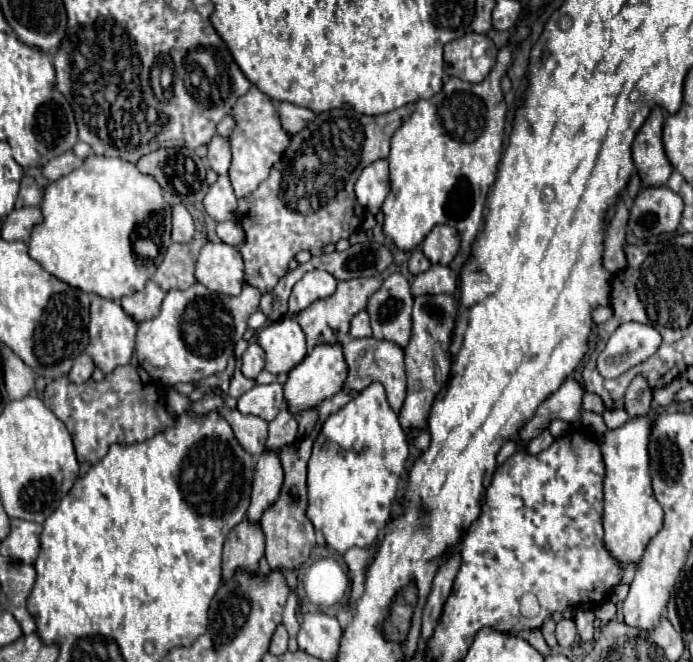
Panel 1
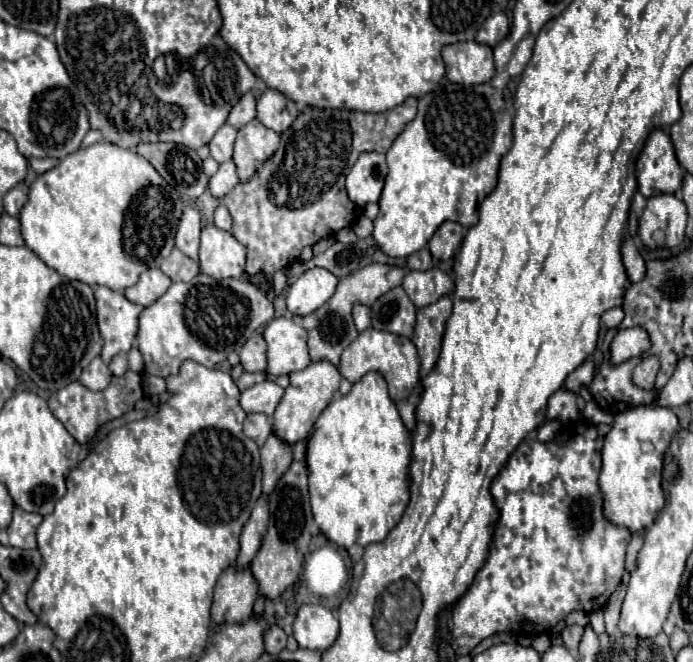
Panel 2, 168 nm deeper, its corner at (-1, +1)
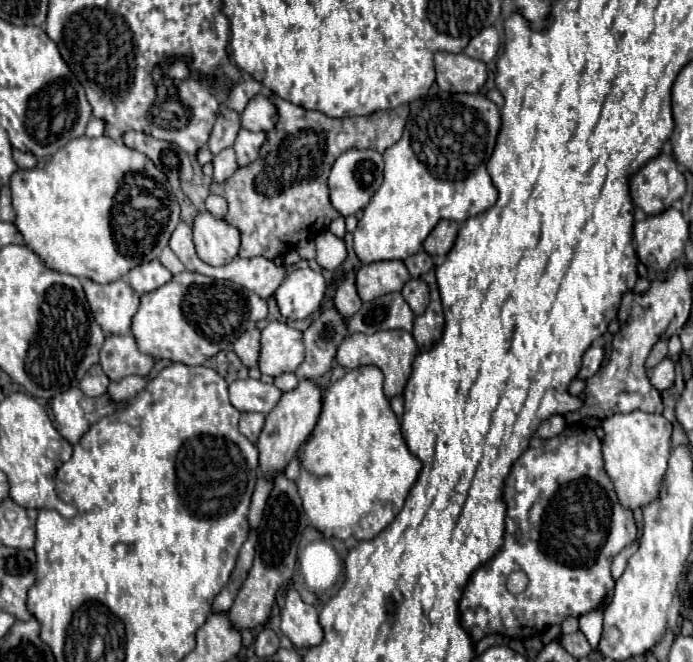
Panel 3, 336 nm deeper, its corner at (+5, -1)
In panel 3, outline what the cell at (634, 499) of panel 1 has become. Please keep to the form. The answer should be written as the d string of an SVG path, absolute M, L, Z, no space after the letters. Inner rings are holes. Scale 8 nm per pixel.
M644 411L632 413L614 413L612 417L602 421L604 439L602 453L606 463L606 473L614 483L616 497L624 509L644 507L660 497L660 485L664 481L668 469L668 457L672 451L670 435L672 423L664 415L652 415Z

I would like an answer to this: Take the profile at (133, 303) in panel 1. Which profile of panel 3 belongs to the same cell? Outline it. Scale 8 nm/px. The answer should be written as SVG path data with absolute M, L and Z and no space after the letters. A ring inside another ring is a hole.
M160 261L142 263L142 265L134 267L134 269L126 275L126 283L128 283L138 295L156 291L158 287L162 287L162 285L168 283L170 279L172 279L170 271L166 271L166 267L162 267Z

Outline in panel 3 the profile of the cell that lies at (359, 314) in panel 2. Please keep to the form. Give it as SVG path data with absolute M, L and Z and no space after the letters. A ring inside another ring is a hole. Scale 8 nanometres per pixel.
M346 275L340 281L334 303L336 303L336 309L340 311L340 315L346 317L346 319L358 313L358 309L362 307L362 301L360 301L360 297L356 293L356 287L354 287L354 275Z

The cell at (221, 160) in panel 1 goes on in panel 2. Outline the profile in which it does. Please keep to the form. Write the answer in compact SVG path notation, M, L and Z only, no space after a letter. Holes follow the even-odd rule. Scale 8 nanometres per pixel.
M222 125L216 135L212 137L212 141L208 143L210 147L210 155L218 161L218 163L224 163L224 161L230 161L232 159L232 149L234 149L234 139L236 139L236 127L232 125Z

